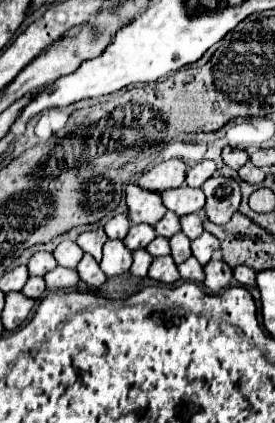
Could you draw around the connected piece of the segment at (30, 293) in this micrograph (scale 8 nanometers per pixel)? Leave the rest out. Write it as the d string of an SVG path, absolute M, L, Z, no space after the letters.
M30 277L28 281L26 281L26 285L22 287L22 293L26 295L26 297L30 297L30 299L40 299L42 295L44 295L44 291L46 291L46 285L44 285L44 281L42 281L42 277Z

